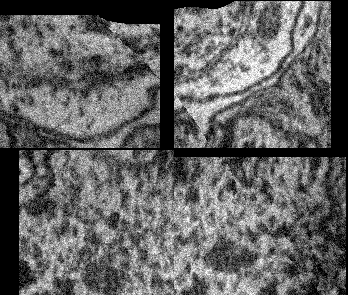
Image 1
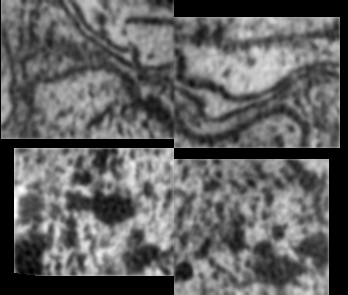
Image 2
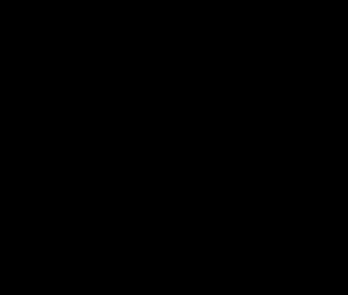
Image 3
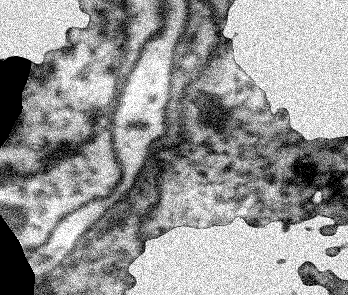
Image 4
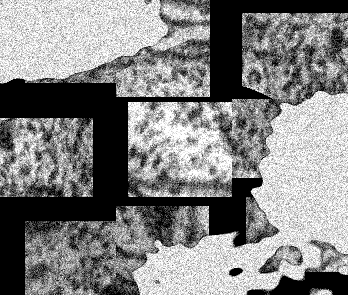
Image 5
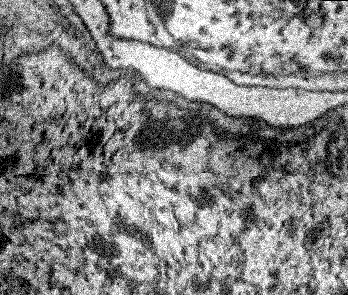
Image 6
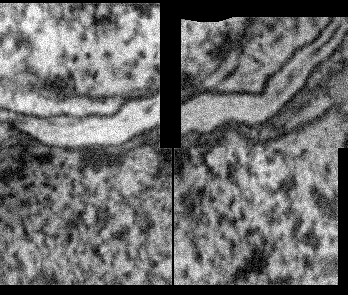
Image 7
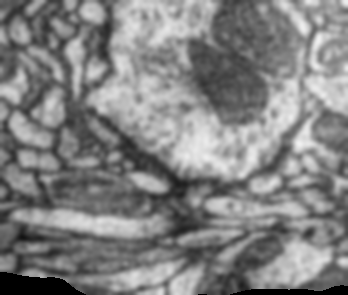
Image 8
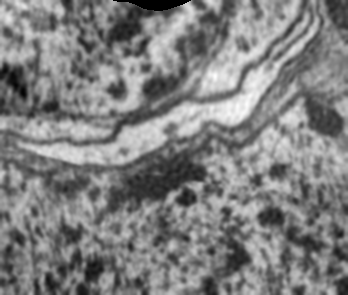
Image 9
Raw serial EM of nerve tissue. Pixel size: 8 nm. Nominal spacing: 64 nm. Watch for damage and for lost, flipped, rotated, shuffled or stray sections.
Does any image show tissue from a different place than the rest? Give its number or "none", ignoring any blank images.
8

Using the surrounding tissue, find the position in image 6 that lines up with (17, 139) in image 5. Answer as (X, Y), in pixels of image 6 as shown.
(158, 237)

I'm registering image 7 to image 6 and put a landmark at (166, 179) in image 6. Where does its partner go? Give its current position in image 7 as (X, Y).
(207, 207)

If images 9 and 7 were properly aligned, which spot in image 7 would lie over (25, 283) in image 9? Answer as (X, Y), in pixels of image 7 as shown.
(34, 227)

